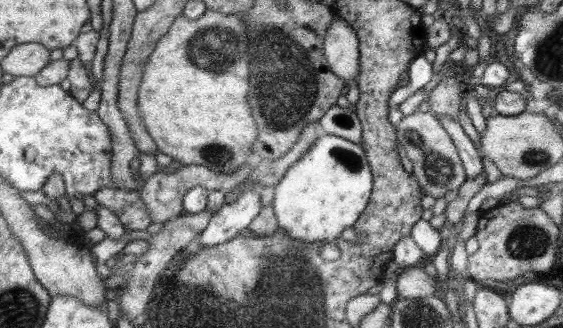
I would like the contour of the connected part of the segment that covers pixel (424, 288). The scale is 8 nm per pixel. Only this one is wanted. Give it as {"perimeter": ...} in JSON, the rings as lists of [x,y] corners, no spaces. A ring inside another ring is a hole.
{"perimeter":[[[418,265],[401,270],[395,285],[399,291],[399,298],[421,299],[441,293],[442,290],[439,290],[435,284],[437,280],[427,275],[422,265]]]}

